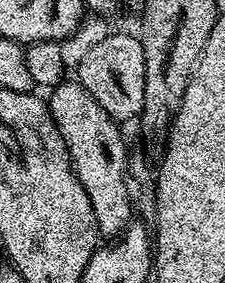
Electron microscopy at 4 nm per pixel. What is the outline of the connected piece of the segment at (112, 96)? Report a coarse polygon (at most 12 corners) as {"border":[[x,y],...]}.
{"border":[[118,32],[76,80],[115,122],[144,106],[144,46]]}

